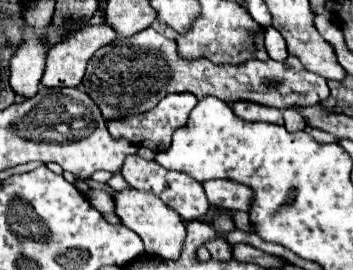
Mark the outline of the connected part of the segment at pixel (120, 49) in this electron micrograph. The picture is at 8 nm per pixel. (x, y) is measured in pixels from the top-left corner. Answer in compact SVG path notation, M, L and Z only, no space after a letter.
M146 28L134 36L118 38L102 46L88 62L84 76L84 90L98 104L106 120L142 114L154 108L166 94L190 92L196 98L216 96L228 104L246 100L272 108L314 106L328 98L328 84L322 76L308 72L298 58L288 56L286 62L276 60L248 60L244 64L220 66L206 58L184 60L178 56L176 42Z

